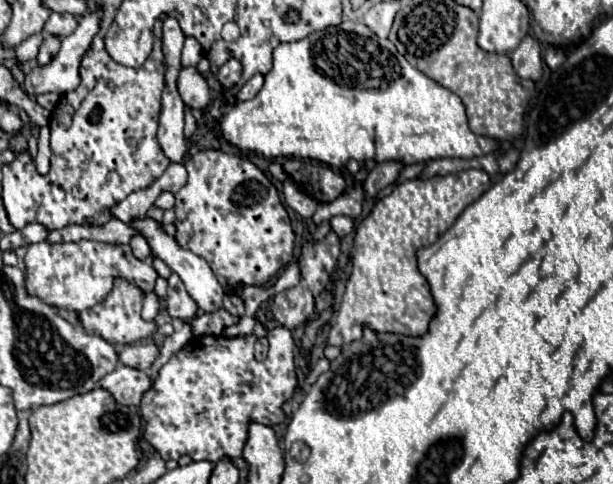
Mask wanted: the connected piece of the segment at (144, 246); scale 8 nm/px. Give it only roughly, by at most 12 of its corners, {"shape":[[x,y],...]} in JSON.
{"shape":[[140,235],[130,239],[130,249],[138,259],[150,255],[146,239]]}

